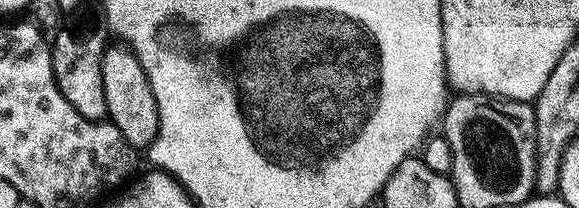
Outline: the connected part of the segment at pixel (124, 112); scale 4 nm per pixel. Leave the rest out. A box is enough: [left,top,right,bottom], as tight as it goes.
[103,48,159,151]

